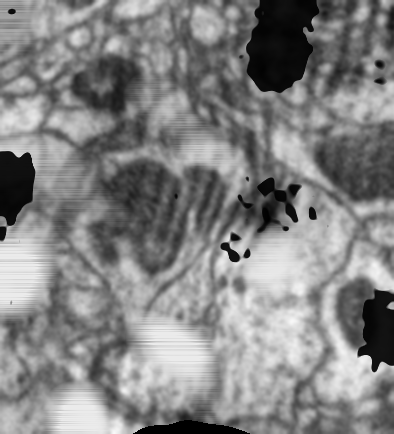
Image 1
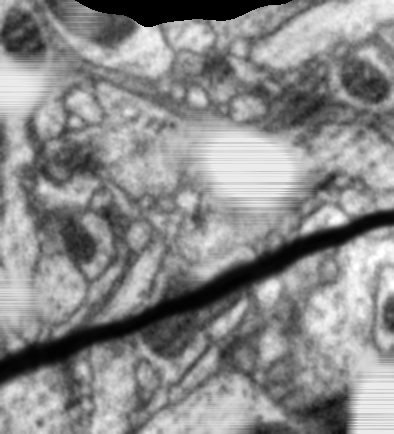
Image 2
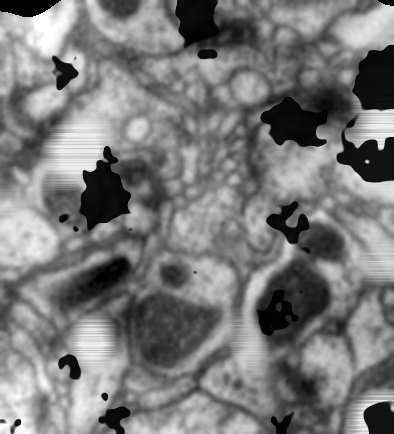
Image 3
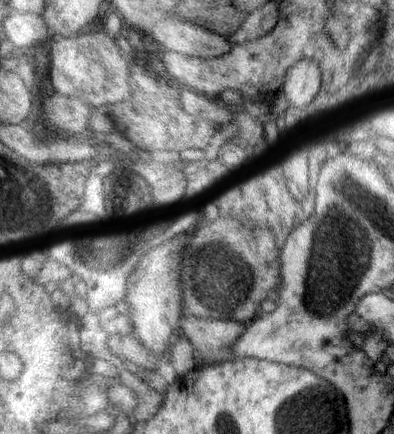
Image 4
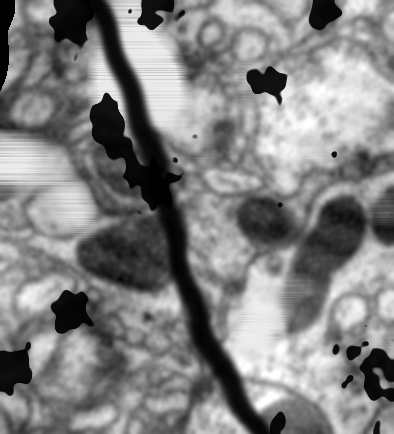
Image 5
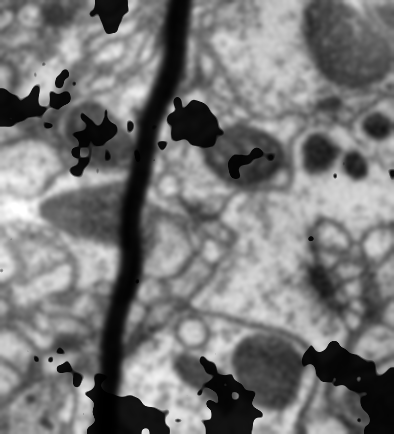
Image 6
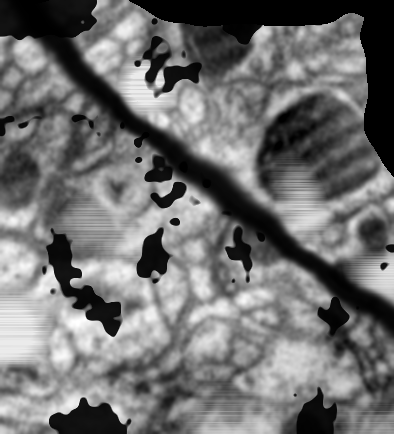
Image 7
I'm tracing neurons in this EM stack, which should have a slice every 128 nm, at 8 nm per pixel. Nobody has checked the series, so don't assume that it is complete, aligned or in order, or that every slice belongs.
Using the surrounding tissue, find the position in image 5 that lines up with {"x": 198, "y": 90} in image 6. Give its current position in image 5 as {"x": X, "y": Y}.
{"x": 231, "y": 159}

